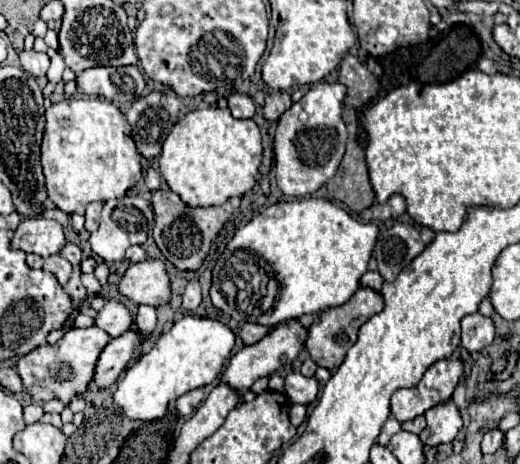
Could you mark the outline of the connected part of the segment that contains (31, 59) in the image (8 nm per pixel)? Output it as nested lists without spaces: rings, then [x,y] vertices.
[[[21,52],[19,54],[21,66],[25,72],[33,74],[33,76],[45,76],[47,68],[49,68],[49,56],[47,54],[39,54],[39,52]]]

